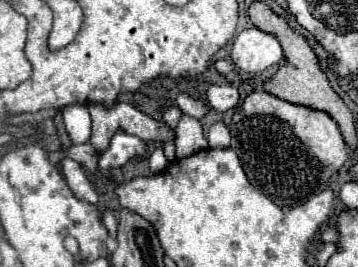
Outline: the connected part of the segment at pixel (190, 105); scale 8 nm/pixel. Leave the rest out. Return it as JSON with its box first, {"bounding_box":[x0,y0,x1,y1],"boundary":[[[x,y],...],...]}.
{"bounding_box":[176,92,210,120],"boundary":[[[180,92],[180,94],[176,96],[176,102],[178,102],[178,106],[182,108],[184,114],[194,116],[194,118],[198,118],[198,120],[204,118],[204,116],[210,112],[210,106],[206,104],[206,100],[194,98],[194,96],[186,94],[186,92]]]}

